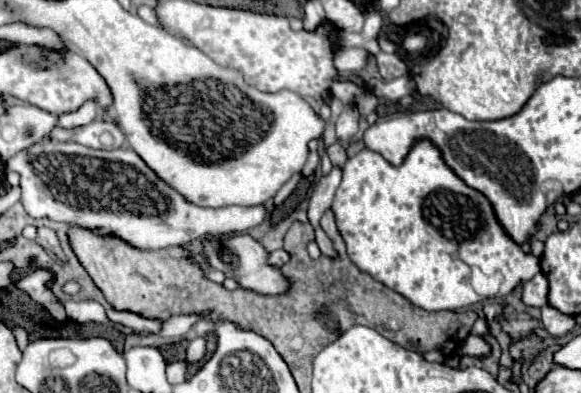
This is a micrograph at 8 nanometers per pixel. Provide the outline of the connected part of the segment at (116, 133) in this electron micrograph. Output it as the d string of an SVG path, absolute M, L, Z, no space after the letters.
M95 119L93 123L73 131L55 127L51 137L55 137L57 141L75 141L93 149L119 149L125 143L123 131L115 123L105 123L101 119Z

